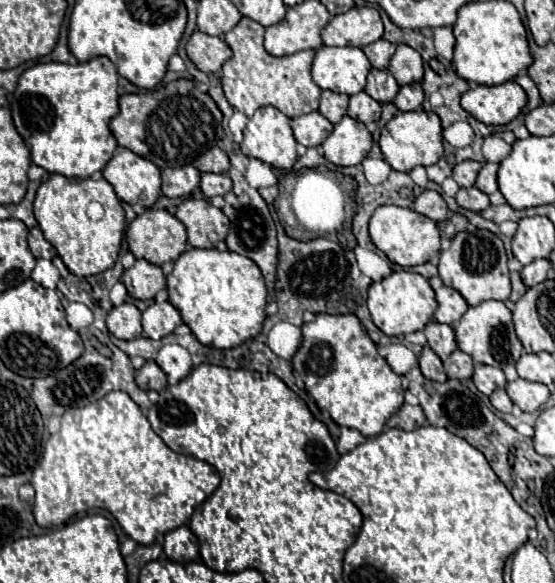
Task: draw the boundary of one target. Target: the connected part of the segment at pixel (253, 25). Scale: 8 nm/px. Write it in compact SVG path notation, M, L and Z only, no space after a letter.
M242 17L242 21L224 35L224 41L230 45L232 57L222 67L222 89L228 103L236 111L242 111L250 117L256 109L272 105L280 109L286 117L294 119L318 109L322 89L310 77L314 51L300 51L288 57L268 55L262 45L264 27L248 17Z

